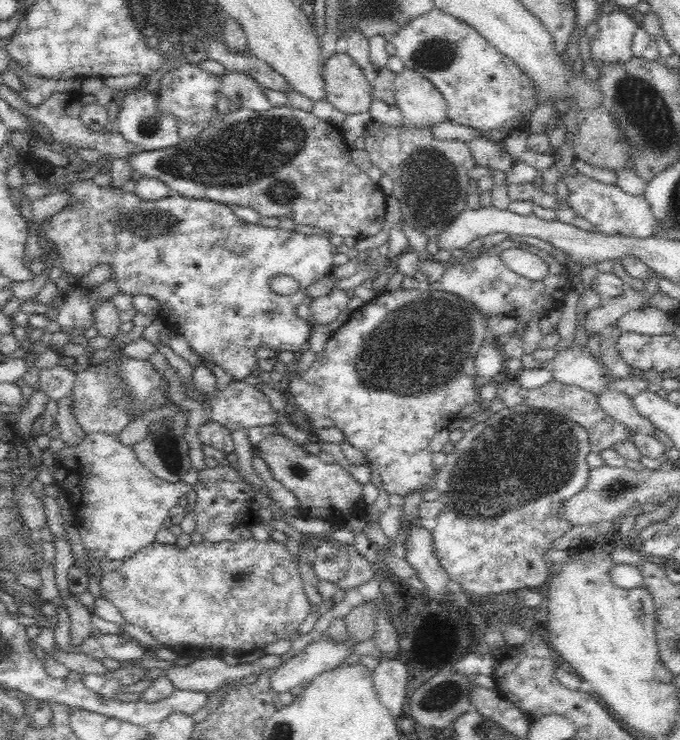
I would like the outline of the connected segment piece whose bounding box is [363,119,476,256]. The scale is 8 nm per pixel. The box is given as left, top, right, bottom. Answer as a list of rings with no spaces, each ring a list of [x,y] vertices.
[[[374,119],[367,122],[363,136],[372,164],[392,179],[391,196],[400,204],[404,224],[427,236],[425,249],[428,256],[434,256],[438,252],[438,234],[467,206],[468,172],[476,164],[468,143],[438,140],[431,128],[410,128],[405,124],[392,128]]]

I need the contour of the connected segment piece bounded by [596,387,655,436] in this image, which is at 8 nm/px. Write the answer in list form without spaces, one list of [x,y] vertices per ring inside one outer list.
[[[610,387],[596,394],[596,399],[602,411],[606,411],[608,416],[612,417],[616,423],[623,424],[630,432],[654,436],[655,426],[634,408],[632,399],[628,395]]]

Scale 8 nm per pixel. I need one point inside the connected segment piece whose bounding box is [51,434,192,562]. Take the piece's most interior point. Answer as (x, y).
(118, 505)

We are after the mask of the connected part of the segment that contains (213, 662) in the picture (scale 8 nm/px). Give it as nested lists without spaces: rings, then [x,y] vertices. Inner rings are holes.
[[[265,654],[257,661],[237,665],[228,665],[218,657],[196,659],[189,665],[165,668],[165,677],[172,681],[176,690],[212,693],[222,684],[276,669],[282,658],[287,658],[287,655]]]

